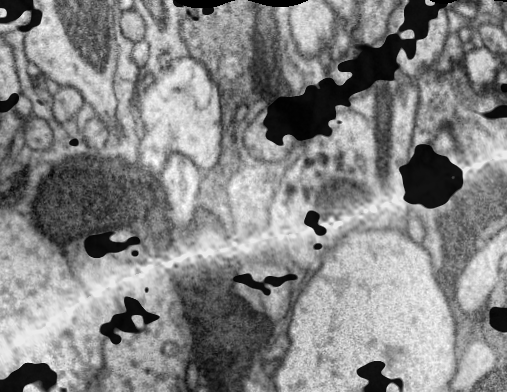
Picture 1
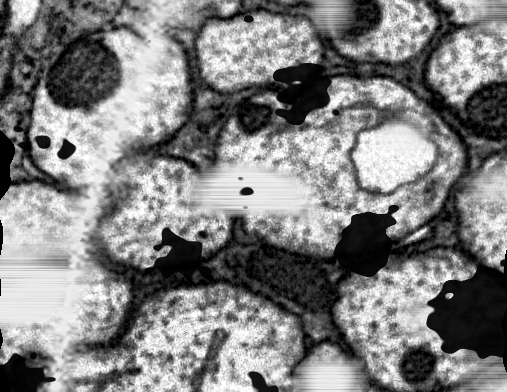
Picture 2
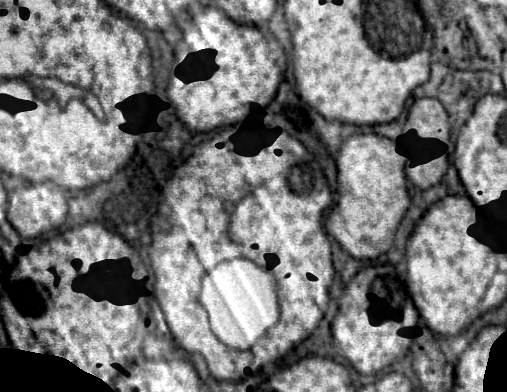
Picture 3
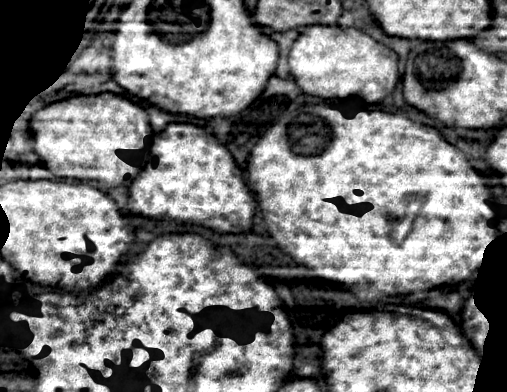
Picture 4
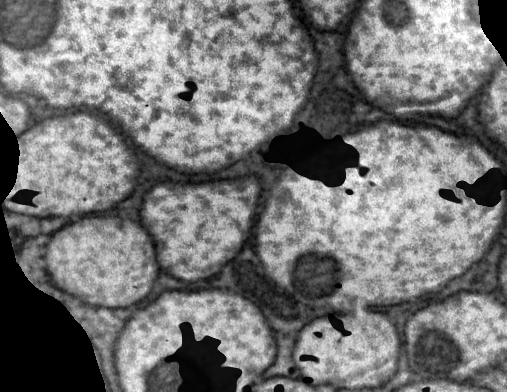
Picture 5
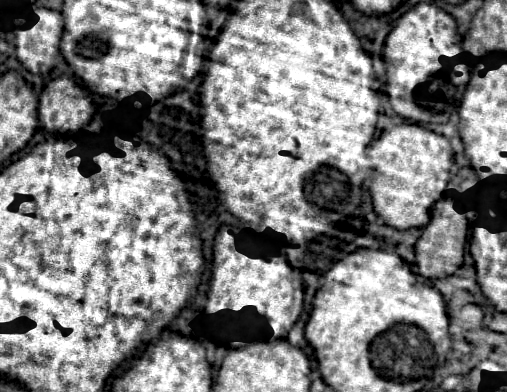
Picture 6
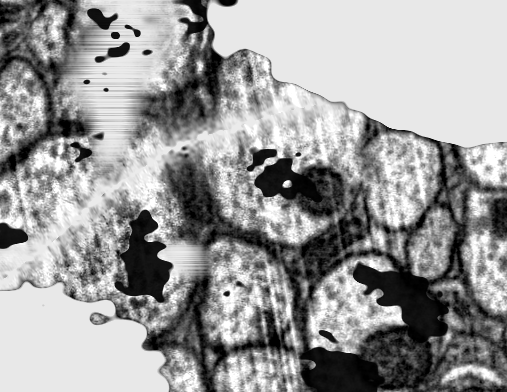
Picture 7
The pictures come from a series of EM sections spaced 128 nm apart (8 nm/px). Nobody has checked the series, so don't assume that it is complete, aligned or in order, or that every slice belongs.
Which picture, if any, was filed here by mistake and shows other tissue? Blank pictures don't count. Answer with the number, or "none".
1

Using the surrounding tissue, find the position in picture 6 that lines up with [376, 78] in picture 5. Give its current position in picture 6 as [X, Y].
[151, 81]

